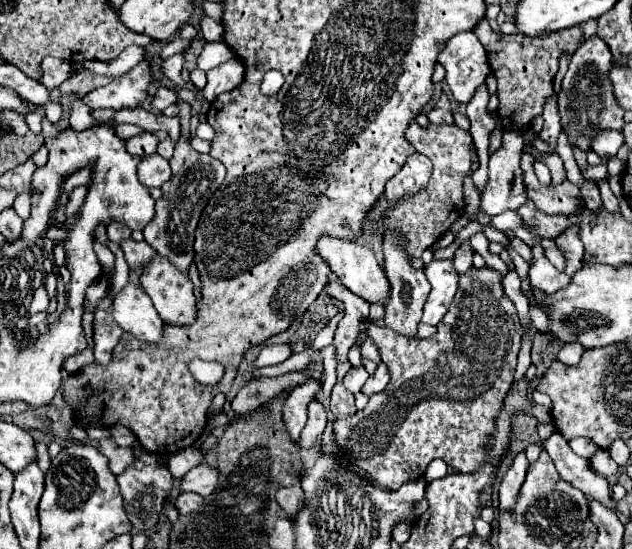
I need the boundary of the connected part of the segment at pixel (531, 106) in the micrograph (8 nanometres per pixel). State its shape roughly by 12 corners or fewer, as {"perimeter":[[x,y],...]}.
{"perimeter":[[583,31],[475,35],[497,77],[501,129],[525,131]]}

